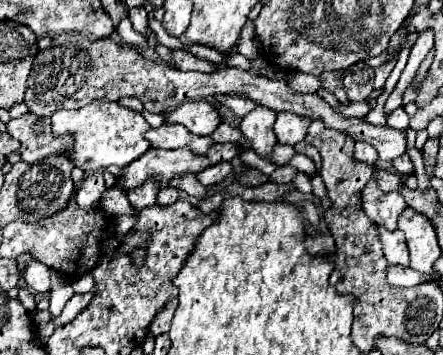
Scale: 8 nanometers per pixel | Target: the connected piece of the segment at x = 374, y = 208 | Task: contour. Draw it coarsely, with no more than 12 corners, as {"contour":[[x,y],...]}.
{"contour":[[375,178],[365,186],[369,220],[397,228],[407,208],[399,192],[381,192]]}

